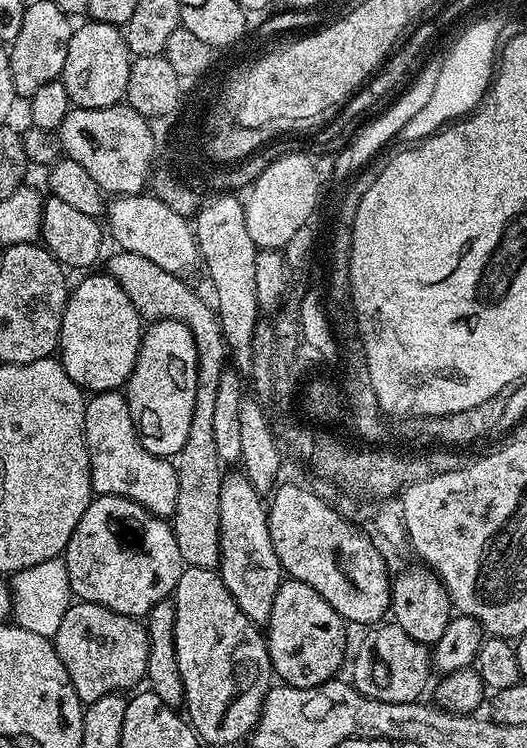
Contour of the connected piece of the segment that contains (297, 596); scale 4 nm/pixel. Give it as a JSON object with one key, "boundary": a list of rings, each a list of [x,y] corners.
{"boundary":[[[291,578],[285,579],[274,596],[273,609],[270,610],[266,623],[266,643],[273,673],[279,679],[281,676],[284,679],[281,681],[290,688],[309,688],[325,684],[327,680],[333,679],[339,673],[336,671],[343,664],[345,667],[346,664],[344,628],[346,629],[346,622],[337,614],[334,606],[330,606],[330,602],[326,602],[326,598],[318,594],[318,590],[306,586],[306,582],[298,582]]]}

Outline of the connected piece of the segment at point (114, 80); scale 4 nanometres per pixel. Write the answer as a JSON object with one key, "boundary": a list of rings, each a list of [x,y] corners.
{"boundary":[[[87,22],[73,31],[66,50],[66,66],[62,79],[69,101],[78,108],[109,108],[121,103],[128,95],[128,79],[132,60],[117,25]]]}

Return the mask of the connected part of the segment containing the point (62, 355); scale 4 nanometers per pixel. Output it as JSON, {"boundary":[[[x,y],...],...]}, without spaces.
{"boundary":[[[107,274],[88,276],[68,293],[68,305],[62,314],[58,359],[81,390],[92,394],[114,392],[123,389],[132,377],[141,335],[142,317],[118,281]]]}

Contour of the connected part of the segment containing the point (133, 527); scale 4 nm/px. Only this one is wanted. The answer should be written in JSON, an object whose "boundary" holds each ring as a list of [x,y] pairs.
{"boundary":[[[96,496],[92,505],[82,514],[82,522],[74,530],[70,542],[64,547],[62,559],[70,574],[72,595],[85,604],[101,604],[123,616],[147,617],[148,611],[158,602],[169,599],[182,578],[185,562],[178,554],[178,542],[167,519],[147,512],[143,506],[121,496]]]}

